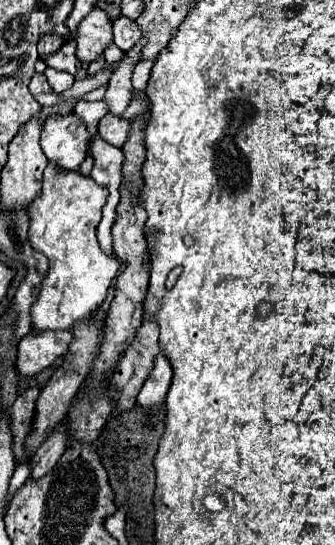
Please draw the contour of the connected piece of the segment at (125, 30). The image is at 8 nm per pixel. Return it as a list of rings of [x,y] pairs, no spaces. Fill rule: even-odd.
[[[122,16],[114,20],[114,42],[120,50],[128,52],[138,42],[138,38],[140,38],[138,24],[134,20],[130,22],[128,18],[122,18]]]

